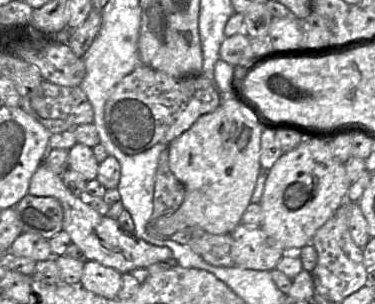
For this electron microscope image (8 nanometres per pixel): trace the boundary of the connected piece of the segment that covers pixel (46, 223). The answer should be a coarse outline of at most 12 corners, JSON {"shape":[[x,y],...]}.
{"shape":[[26,194],[16,205],[22,232],[52,238],[62,230],[54,197]]}

